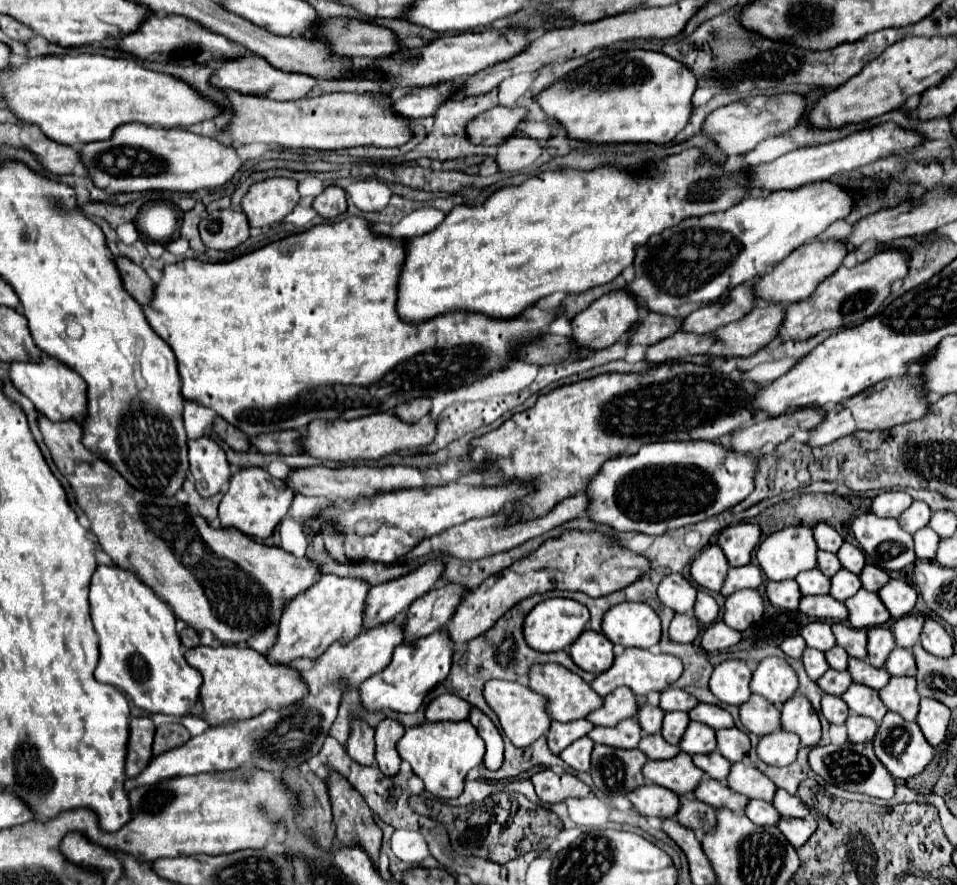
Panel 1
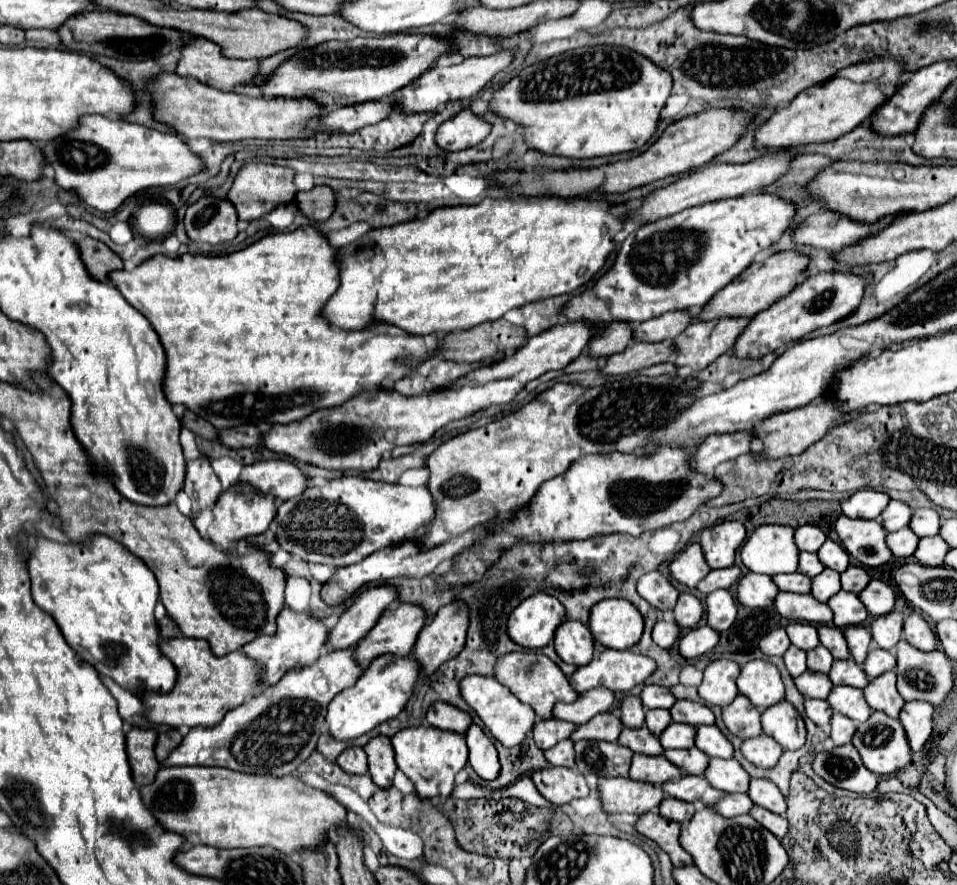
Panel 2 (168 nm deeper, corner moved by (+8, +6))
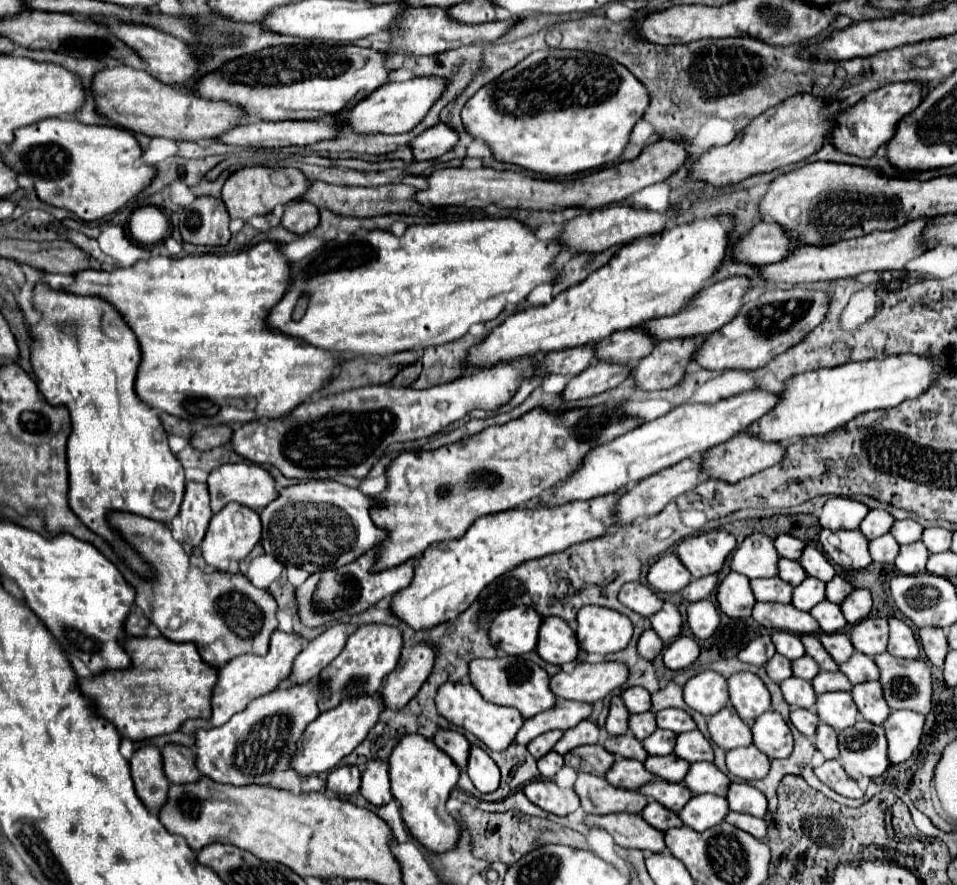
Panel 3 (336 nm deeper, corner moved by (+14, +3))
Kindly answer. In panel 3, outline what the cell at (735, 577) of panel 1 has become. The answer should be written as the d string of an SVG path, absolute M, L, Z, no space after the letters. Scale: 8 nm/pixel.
M706 575L706 577L702 577L702 579L690 581L690 583L688 583L688 585L686 585L686 587L680 591L680 595L682 595L686 601L694 603L694 601L706 599L706 597L708 597L708 595L714 591L716 583L718 583L716 575Z

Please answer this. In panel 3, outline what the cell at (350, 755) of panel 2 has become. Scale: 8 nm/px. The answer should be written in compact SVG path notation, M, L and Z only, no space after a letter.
M338 767L328 775L326 791L338 797L354 795L360 789L360 771L356 767Z

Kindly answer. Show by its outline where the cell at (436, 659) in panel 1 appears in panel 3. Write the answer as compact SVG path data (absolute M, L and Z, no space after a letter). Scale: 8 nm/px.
M362 695L362 699L342 703L336 709L322 713L316 721L312 721L306 727L304 735L298 739L296 753L290 759L290 769L298 777L318 775L318 773L334 769L346 755L350 755L362 743L362 739L366 739L366 735L370 733L370 729L374 727L374 723L378 721L382 711L384 711L384 707L382 707L380 697L364 697Z

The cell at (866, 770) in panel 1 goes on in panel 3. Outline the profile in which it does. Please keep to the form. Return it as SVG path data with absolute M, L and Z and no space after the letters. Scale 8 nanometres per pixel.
M834 759L826 761L820 767L816 767L814 773L822 783L826 783L830 789L834 789L836 793L840 793L844 797L850 797L850 799L862 799L864 797L864 791L858 787L858 783L854 779L850 779L846 775L846 771L842 771L840 761L834 761Z

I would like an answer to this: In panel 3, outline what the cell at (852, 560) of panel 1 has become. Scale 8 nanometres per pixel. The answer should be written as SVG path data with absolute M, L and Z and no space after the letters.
M806 545L798 563L802 565L802 569L806 571L806 575L810 577L816 577L824 583L828 583L836 573L834 573L834 567L830 565L830 561L826 559L826 555L822 555L822 551L818 551L816 547L812 545Z

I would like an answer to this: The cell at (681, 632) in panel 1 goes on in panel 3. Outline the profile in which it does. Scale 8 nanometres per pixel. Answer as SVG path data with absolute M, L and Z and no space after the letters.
M644 631L642 635L640 635L640 639L638 639L638 655L642 657L642 659L646 659L646 661L652 661L660 651L662 651L662 647L664 647L664 643L662 643L662 639L658 641L658 637L654 635L654 631Z

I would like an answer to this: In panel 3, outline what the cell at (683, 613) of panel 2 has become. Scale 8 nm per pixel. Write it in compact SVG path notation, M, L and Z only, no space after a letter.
M664 603L662 609L650 617L650 625L656 631L656 635L662 641L672 641L674 637L678 637L680 627L682 627L682 615L678 613L676 605L672 603Z

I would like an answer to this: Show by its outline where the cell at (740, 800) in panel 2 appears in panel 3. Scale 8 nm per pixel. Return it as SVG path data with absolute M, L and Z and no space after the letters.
M694 795L684 809L678 813L686 827L694 827L694 831L706 831L720 823L728 813L726 799L718 795Z

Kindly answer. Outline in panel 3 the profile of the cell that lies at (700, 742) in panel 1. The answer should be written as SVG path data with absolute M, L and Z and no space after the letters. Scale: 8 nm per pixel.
M656 729L648 739L642 741L648 755L670 755L674 751L676 735L666 729Z

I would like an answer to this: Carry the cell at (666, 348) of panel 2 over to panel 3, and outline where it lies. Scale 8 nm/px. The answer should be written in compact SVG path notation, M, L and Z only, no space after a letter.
M608 363L590 365L586 371L570 379L570 383L562 391L562 401L578 401L614 389L626 379L626 371L630 369Z

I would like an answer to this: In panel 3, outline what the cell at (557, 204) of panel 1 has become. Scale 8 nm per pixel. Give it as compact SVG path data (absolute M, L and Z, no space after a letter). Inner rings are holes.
M466 219L466 221L454 221L454 223L432 223L432 225L410 225L406 229L406 233L402 237L396 237L388 231L370 231L366 237L360 235L350 235L342 245L340 241L330 241L326 243L326 247L320 247L318 251L314 251L310 257L304 257L300 261L290 263L292 275L290 275L290 287L286 289L286 295L282 295L282 299L270 309L266 323L274 329L278 329L284 335L292 335L298 337L302 341L306 341L312 347L318 349L326 349L330 353L340 353L342 357L356 357L356 355L392 355L392 353L400 353L412 347L430 347L430 345L444 345L450 341L456 341L460 337L464 337L470 329L470 325L474 323L486 323L498 317L498 313L504 309L506 303L512 305L520 305L526 301L528 293L540 285L540 283L554 283L554 275L546 271L546 267L554 261L554 257L562 251L560 243L556 241L540 241L536 239L536 235L522 225L516 219ZM306 295L308 297L308 309L304 313L302 319L292 319L292 311L298 303L298 299Z

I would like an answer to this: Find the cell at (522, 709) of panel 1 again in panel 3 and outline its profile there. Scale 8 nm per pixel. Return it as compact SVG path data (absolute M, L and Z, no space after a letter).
M450 681L444 683L442 687L438 687L434 703L436 703L438 715L446 717L452 725L462 727L464 731L476 735L490 751L506 749L514 741L518 729L524 723L522 715L518 715L518 709L484 701L482 697L478 697L478 693L474 691L474 687L470 683L466 683L466 685L464 683L450 683Z

